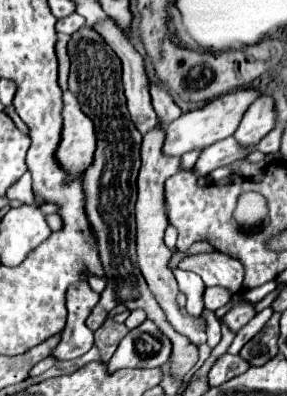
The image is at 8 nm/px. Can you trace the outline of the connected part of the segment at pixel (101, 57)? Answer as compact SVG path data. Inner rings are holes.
M81 27L75 31L67 45L71 71L69 71L69 91L81 103L81 111L91 117L97 135L97 149L93 155L91 167L85 171L85 195L87 195L87 217L91 227L97 233L101 261L107 273L107 287L101 293L99 303L87 317L87 327L97 331L103 321L107 319L109 311L123 303L129 311L141 307L147 311L147 317L153 319L159 329L171 339L173 353L171 353L171 373L179 379L197 363L197 347L179 335L165 319L163 309L151 295L135 255L135 201L137 201L137 173L139 173L139 147L141 147L141 133L131 123L129 111L125 107L125 95L121 85L121 61L113 53L113 49L103 41L103 37L89 29Z

